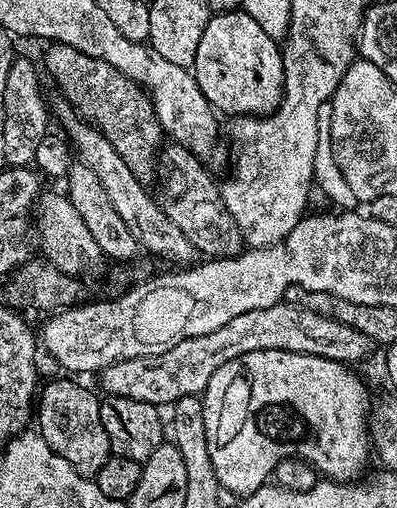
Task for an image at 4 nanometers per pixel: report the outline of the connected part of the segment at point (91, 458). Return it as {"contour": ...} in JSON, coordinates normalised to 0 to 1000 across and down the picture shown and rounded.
{"contour":[[[164,746],[174,748],[134,748],[116,764],[111,758],[101,766],[88,795],[88,835],[134,890],[169,902],[202,937],[234,941],[280,896],[270,846],[259,846],[254,787],[242,770],[234,774],[229,766],[191,756],[184,750],[191,746]]]}

